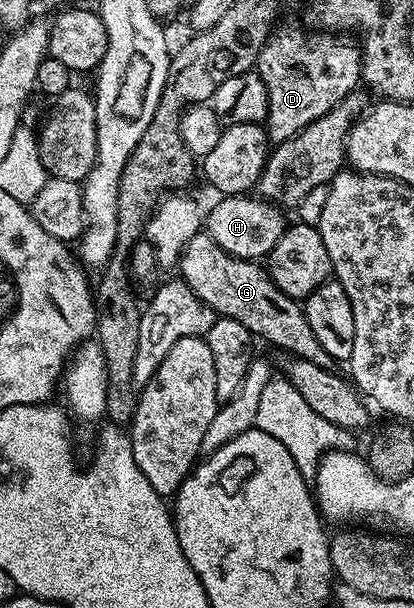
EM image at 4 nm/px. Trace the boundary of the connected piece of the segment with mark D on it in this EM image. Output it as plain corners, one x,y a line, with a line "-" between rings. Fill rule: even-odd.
288,24
285,28
277,27
269,35
268,43
262,46
262,50
256,59
254,71
261,76
265,84
266,94
268,95
268,117
266,119
266,131
268,139
273,145
286,142
294,138
303,128
310,126
322,114
334,110
338,102
342,102
354,91
357,91
361,83
360,74
360,50
355,43
335,44
331,40
331,35
316,34
313,40
308,40
308,36
300,28

